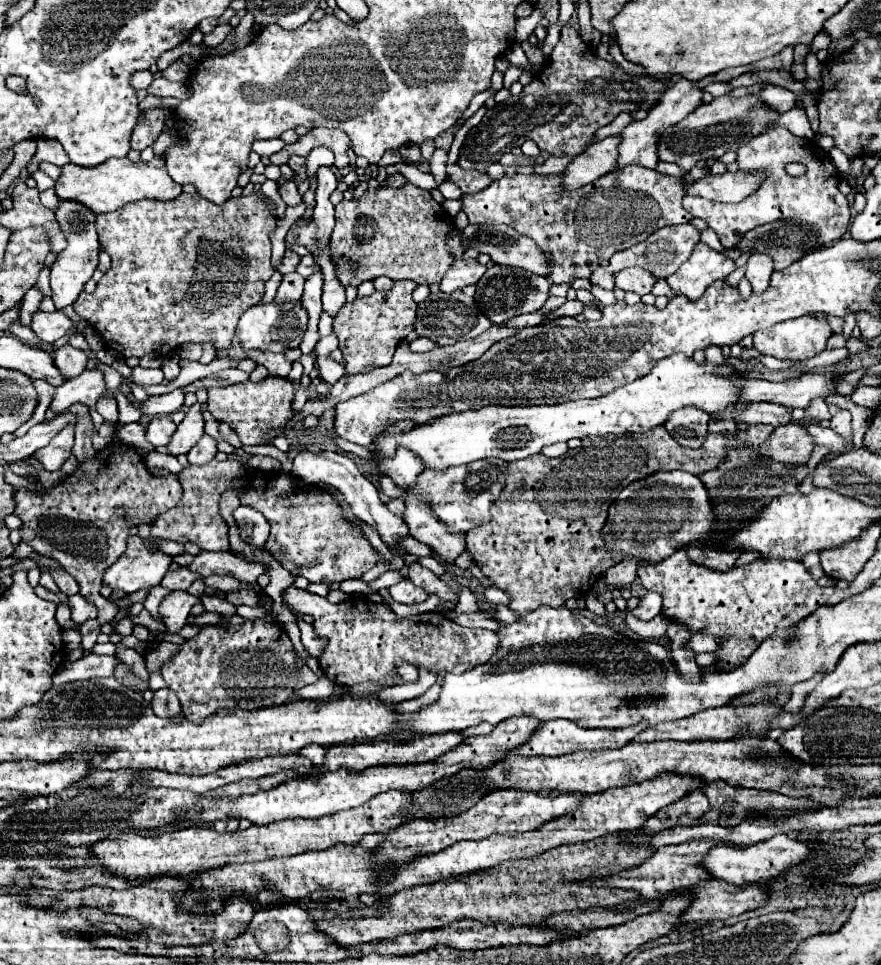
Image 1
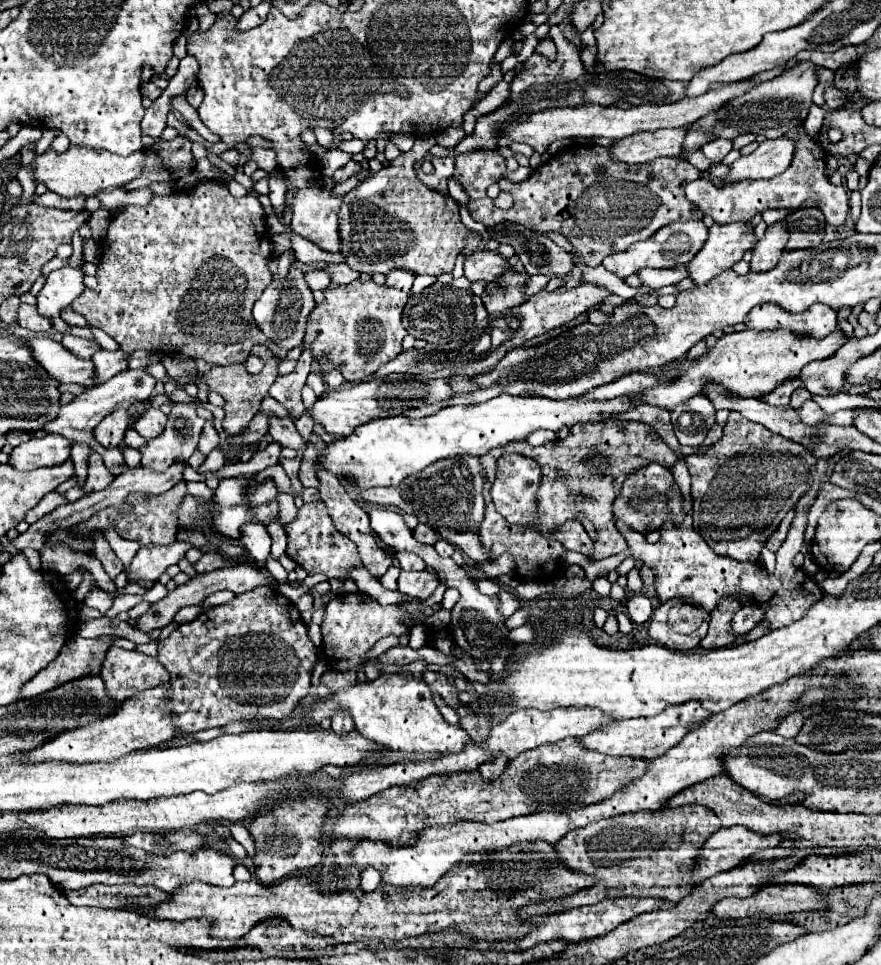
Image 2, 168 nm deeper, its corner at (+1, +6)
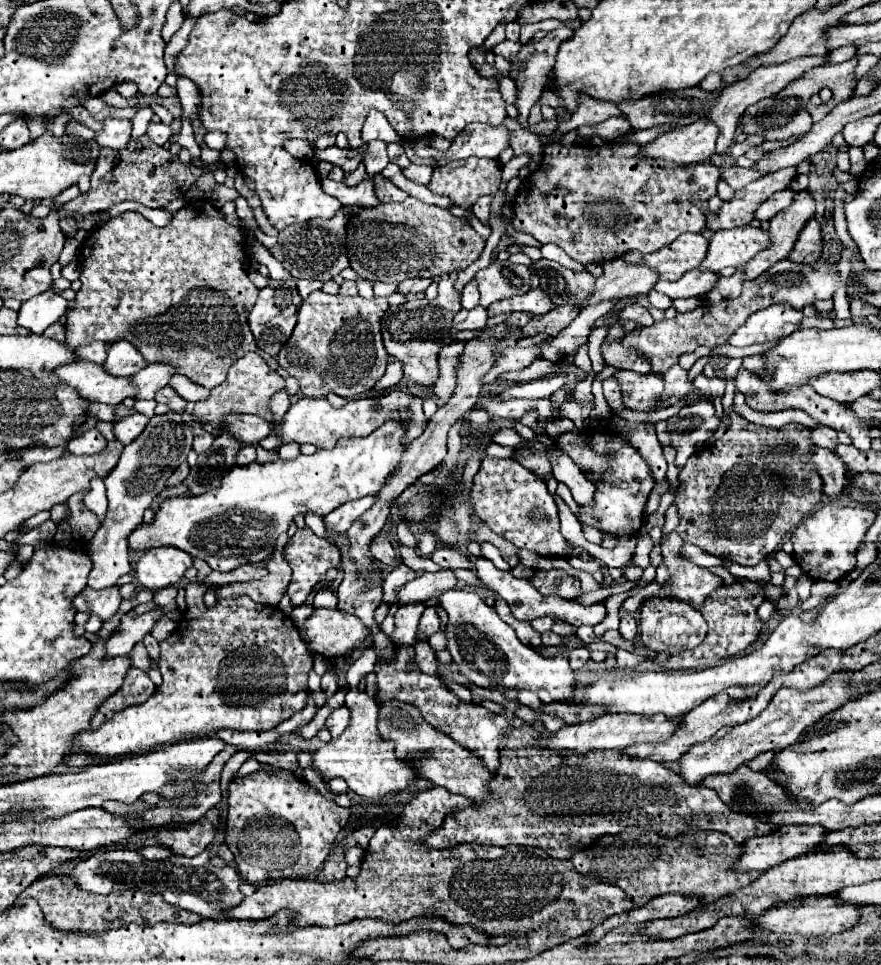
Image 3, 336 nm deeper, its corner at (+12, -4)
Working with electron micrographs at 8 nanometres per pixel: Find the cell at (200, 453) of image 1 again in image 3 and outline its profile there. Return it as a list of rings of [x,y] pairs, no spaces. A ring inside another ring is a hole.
[[[204,432],[204,434],[200,434],[200,436],[194,436],[194,452],[206,452],[210,446],[212,446],[212,440],[214,440],[214,434],[208,434],[208,432]]]

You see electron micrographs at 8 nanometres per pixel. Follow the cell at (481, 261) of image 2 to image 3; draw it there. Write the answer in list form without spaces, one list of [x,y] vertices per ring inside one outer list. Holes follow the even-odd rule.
[[[496,260],[488,268],[478,270],[474,280],[478,282],[482,306],[488,306],[496,300],[504,300],[510,296],[526,294],[530,290],[528,266],[510,264],[508,260]]]

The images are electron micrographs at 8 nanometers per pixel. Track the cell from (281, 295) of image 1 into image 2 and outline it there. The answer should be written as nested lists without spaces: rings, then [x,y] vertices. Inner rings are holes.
[[[315,270],[315,272],[305,274],[305,280],[307,280],[311,290],[325,290],[331,282],[331,274],[323,270]]]

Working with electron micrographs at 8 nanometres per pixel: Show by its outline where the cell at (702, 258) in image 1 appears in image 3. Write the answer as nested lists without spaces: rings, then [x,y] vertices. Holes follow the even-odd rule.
[[[750,224],[724,232],[714,232],[708,244],[706,258],[698,268],[710,272],[720,272],[726,266],[740,268],[766,246],[768,246],[768,232],[754,228]]]

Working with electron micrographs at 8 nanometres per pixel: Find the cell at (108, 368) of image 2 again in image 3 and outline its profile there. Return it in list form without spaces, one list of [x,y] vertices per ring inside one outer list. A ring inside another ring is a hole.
[[[124,340],[124,342],[110,344],[108,358],[106,358],[106,362],[102,366],[110,376],[132,376],[132,374],[136,374],[140,368],[144,368],[148,364],[140,356],[140,352],[136,348],[132,348],[132,344],[128,344]]]

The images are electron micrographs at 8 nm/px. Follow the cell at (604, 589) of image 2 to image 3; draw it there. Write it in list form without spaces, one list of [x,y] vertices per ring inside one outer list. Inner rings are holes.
[[[486,456],[482,460],[482,466],[478,470],[478,474],[474,476],[474,486],[472,486],[472,508],[474,514],[486,522],[490,526],[490,530],[494,530],[496,534],[500,534],[502,538],[510,540],[512,544],[516,544],[518,548],[536,552],[540,556],[570,556],[574,554],[568,548],[566,538],[560,534],[560,524],[558,524],[558,508],[556,502],[552,498],[552,494],[546,490],[546,484],[528,468],[516,464],[516,460],[512,458],[490,458]]]

